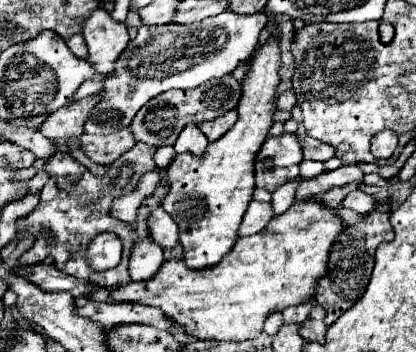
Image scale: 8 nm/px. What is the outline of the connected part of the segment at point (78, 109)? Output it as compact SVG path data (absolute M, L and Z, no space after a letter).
M87 96L83 100L71 102L69 106L63 106L59 110L55 110L55 114L49 114L47 120L43 122L43 126L39 126L39 130L43 132L43 136L47 136L51 140L57 140L61 144L67 144L71 156L77 162L91 168L93 174L103 176L105 168L91 162L89 158L85 158L85 154L79 150L79 140L77 140L77 136L83 134L83 124L85 124L85 120L87 120L95 102L97 102L97 96Z

